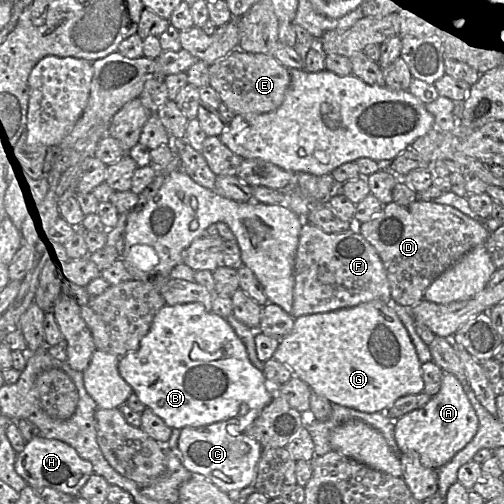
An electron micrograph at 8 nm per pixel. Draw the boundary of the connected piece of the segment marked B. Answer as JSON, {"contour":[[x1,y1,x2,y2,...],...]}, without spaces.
{"contour":[[201,303,165,305,155,316,139,348,122,357,118,369,145,408,172,431,227,421,230,434,245,433,276,393,264,373,251,363,245,345,226,319,206,311]]}

